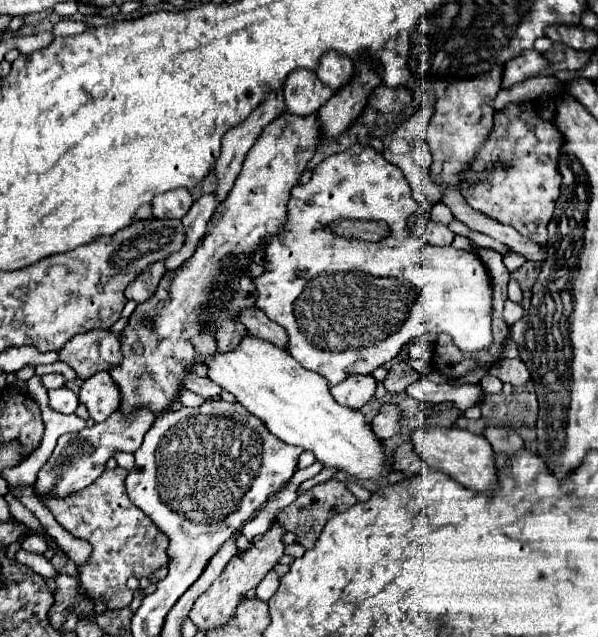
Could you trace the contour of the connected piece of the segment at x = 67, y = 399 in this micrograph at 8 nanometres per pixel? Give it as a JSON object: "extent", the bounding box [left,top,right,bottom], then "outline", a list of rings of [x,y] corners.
{"extent":[49,387,79,413],"outline":[[[61,387],[61,389],[51,389],[49,391],[49,407],[57,413],[75,413],[79,401],[77,395],[69,389],[69,387]]]}

